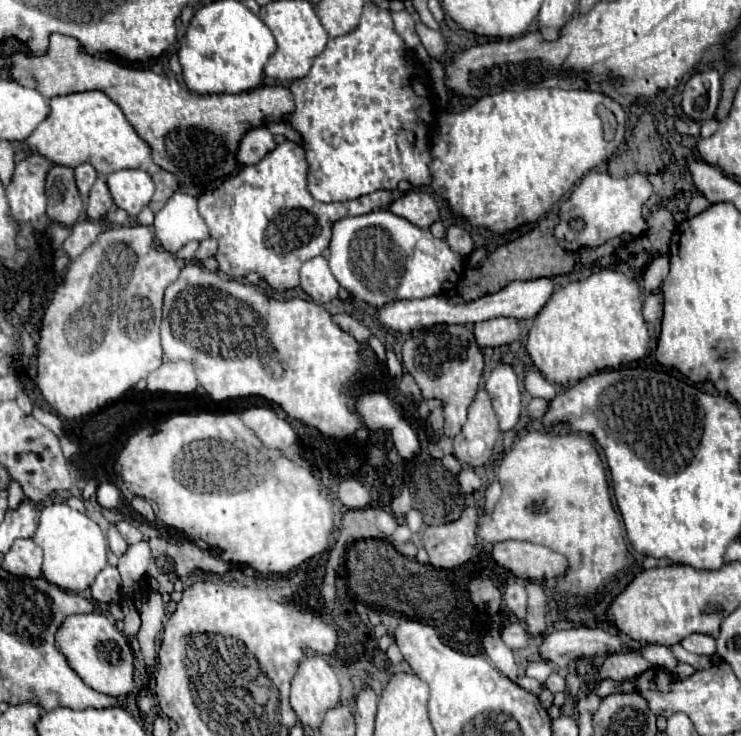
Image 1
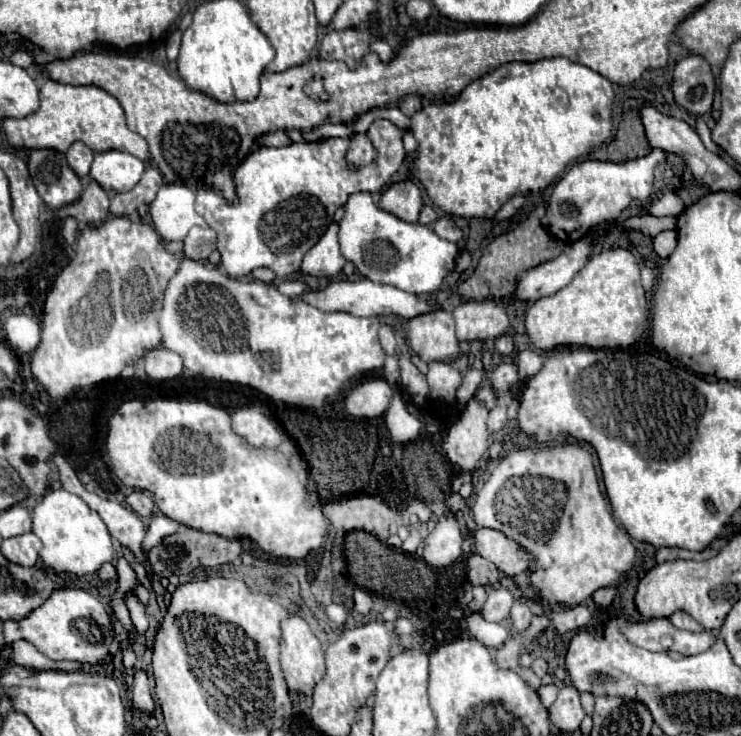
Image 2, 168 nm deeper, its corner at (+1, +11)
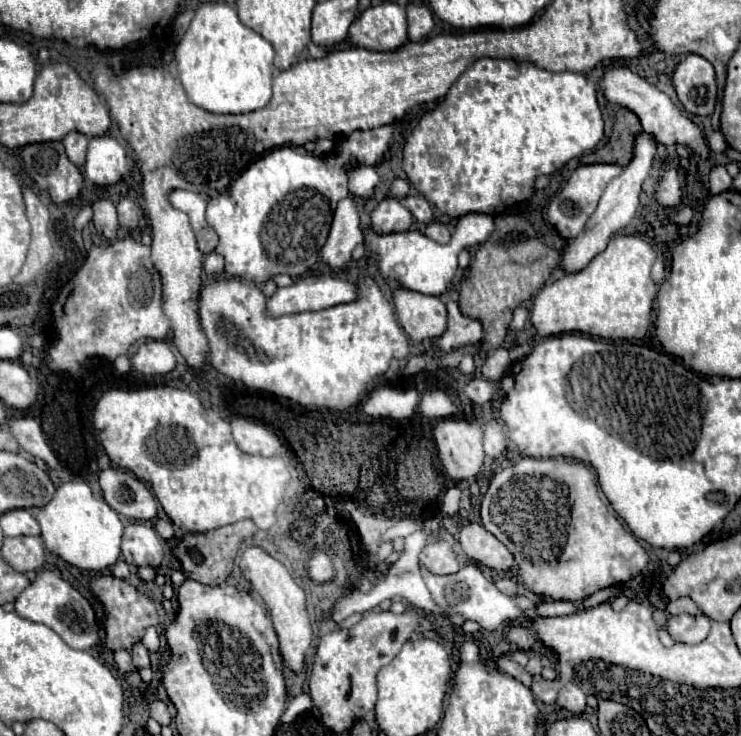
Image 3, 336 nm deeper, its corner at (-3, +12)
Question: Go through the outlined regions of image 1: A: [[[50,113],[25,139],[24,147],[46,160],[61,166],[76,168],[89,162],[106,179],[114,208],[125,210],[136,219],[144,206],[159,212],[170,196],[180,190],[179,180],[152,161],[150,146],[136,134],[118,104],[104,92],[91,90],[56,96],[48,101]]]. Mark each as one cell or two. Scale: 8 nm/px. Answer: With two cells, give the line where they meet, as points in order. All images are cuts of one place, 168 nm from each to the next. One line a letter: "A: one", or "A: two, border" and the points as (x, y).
A: two, border (104, 176), (117, 169), (143, 169), (149, 175), (154, 185), (154, 190), (148, 204)

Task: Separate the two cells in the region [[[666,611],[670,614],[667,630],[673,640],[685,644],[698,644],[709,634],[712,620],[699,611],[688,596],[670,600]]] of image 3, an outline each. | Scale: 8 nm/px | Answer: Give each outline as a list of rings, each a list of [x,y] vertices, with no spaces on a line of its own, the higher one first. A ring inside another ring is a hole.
[[[688,596],[682,598],[676,598],[674,600],[670,600],[666,605],[666,611],[670,616],[678,615],[678,614],[698,614],[699,610],[696,604],[692,599],[689,599]]]
[[[699,611],[698,614],[678,614],[669,617],[667,630],[673,640],[685,644],[698,644],[709,634],[712,620]]]

